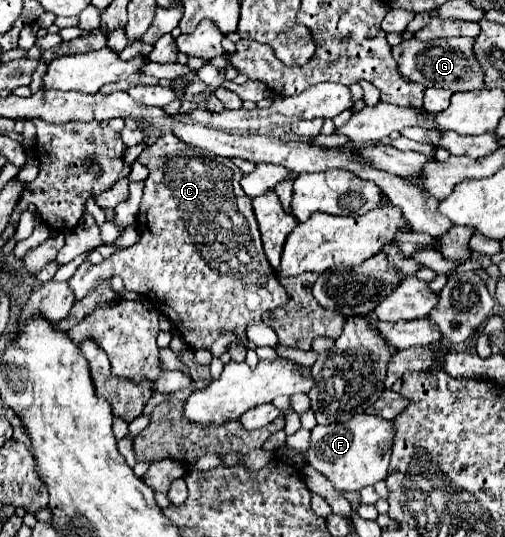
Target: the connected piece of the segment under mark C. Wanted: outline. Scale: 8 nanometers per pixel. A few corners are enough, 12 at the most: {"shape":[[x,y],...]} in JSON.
{"shape":[[162,134],[140,240],[84,260],[76,300],[120,276],[190,350],[288,294],[228,158]]}

